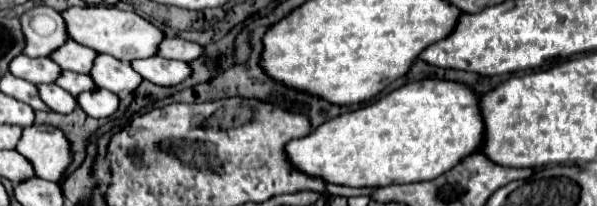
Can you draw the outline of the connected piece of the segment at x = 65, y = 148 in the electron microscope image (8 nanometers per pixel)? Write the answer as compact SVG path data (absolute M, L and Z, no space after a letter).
M31 125L23 129L23 137L17 143L17 151L27 157L37 177L59 183L73 161L71 141L53 125Z

